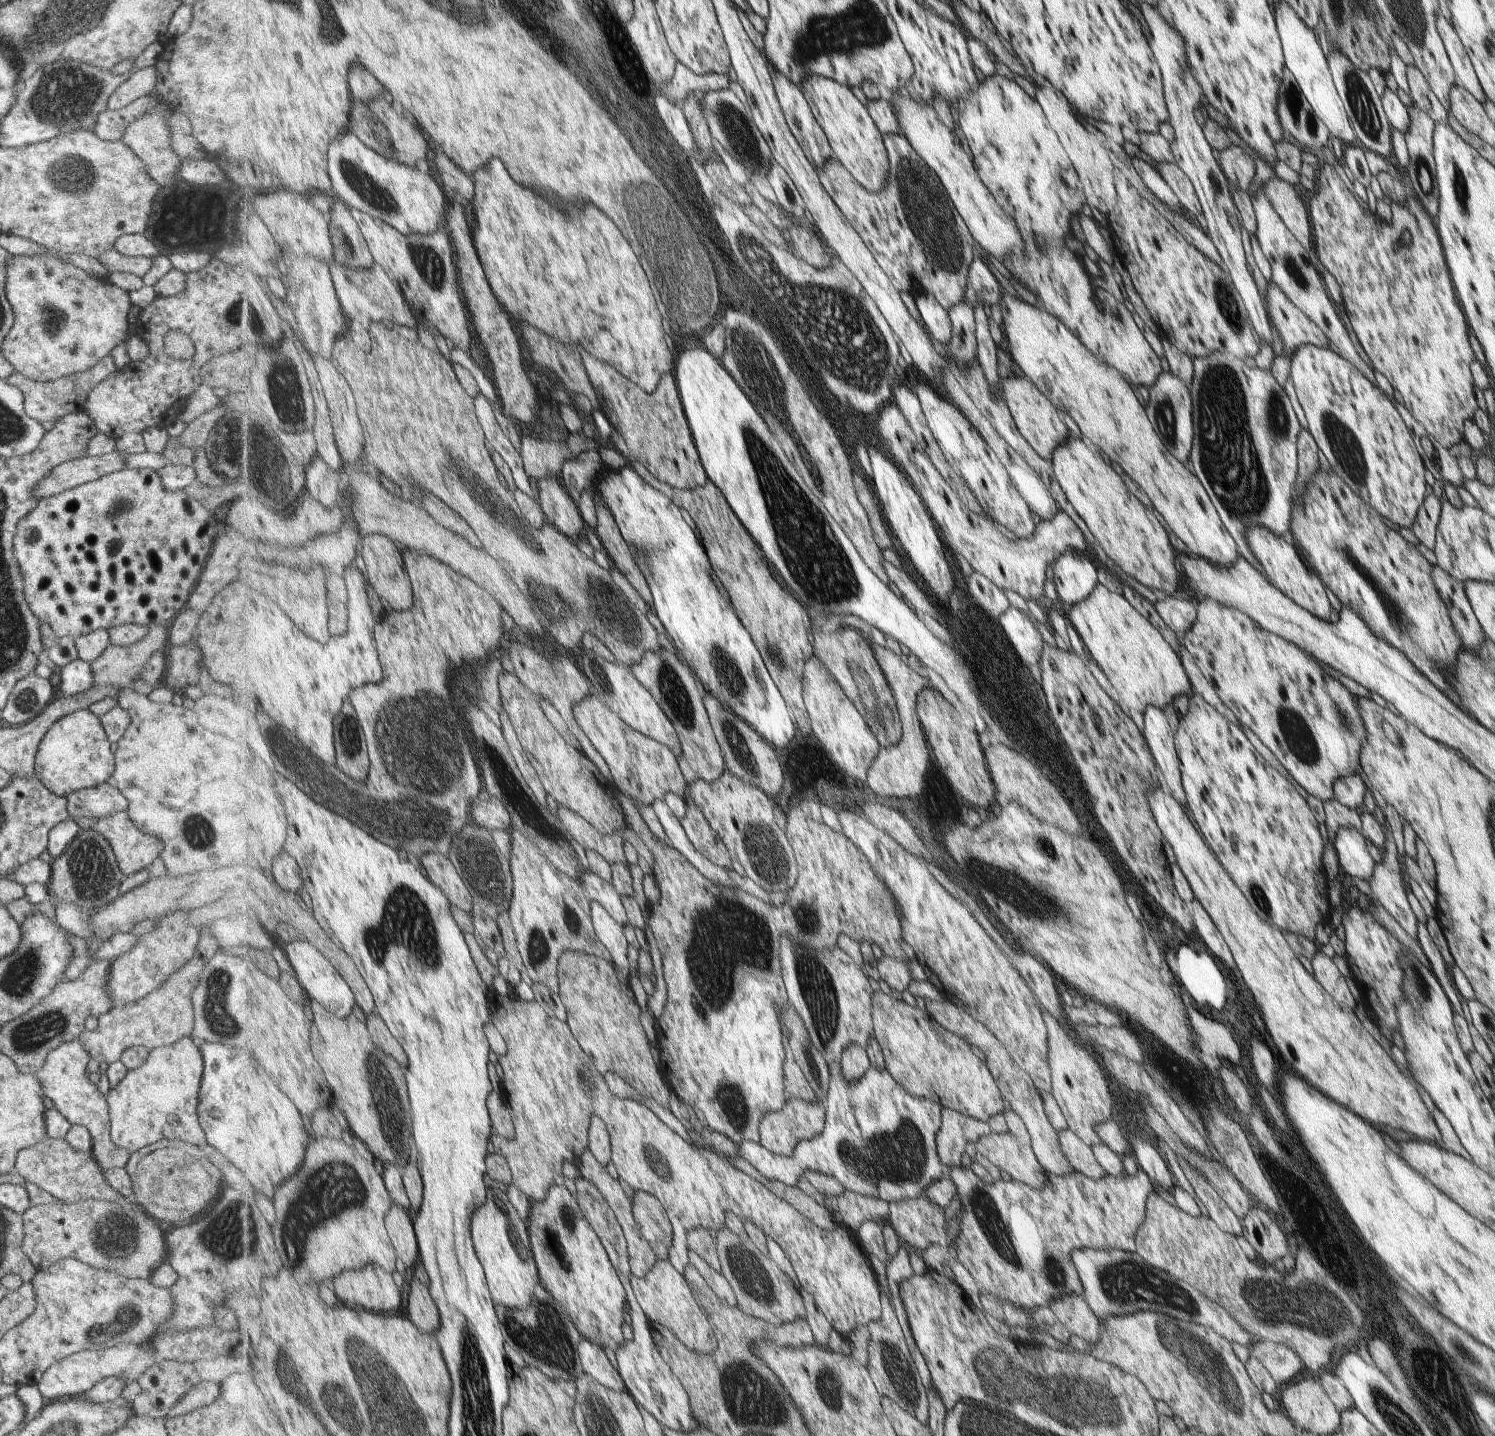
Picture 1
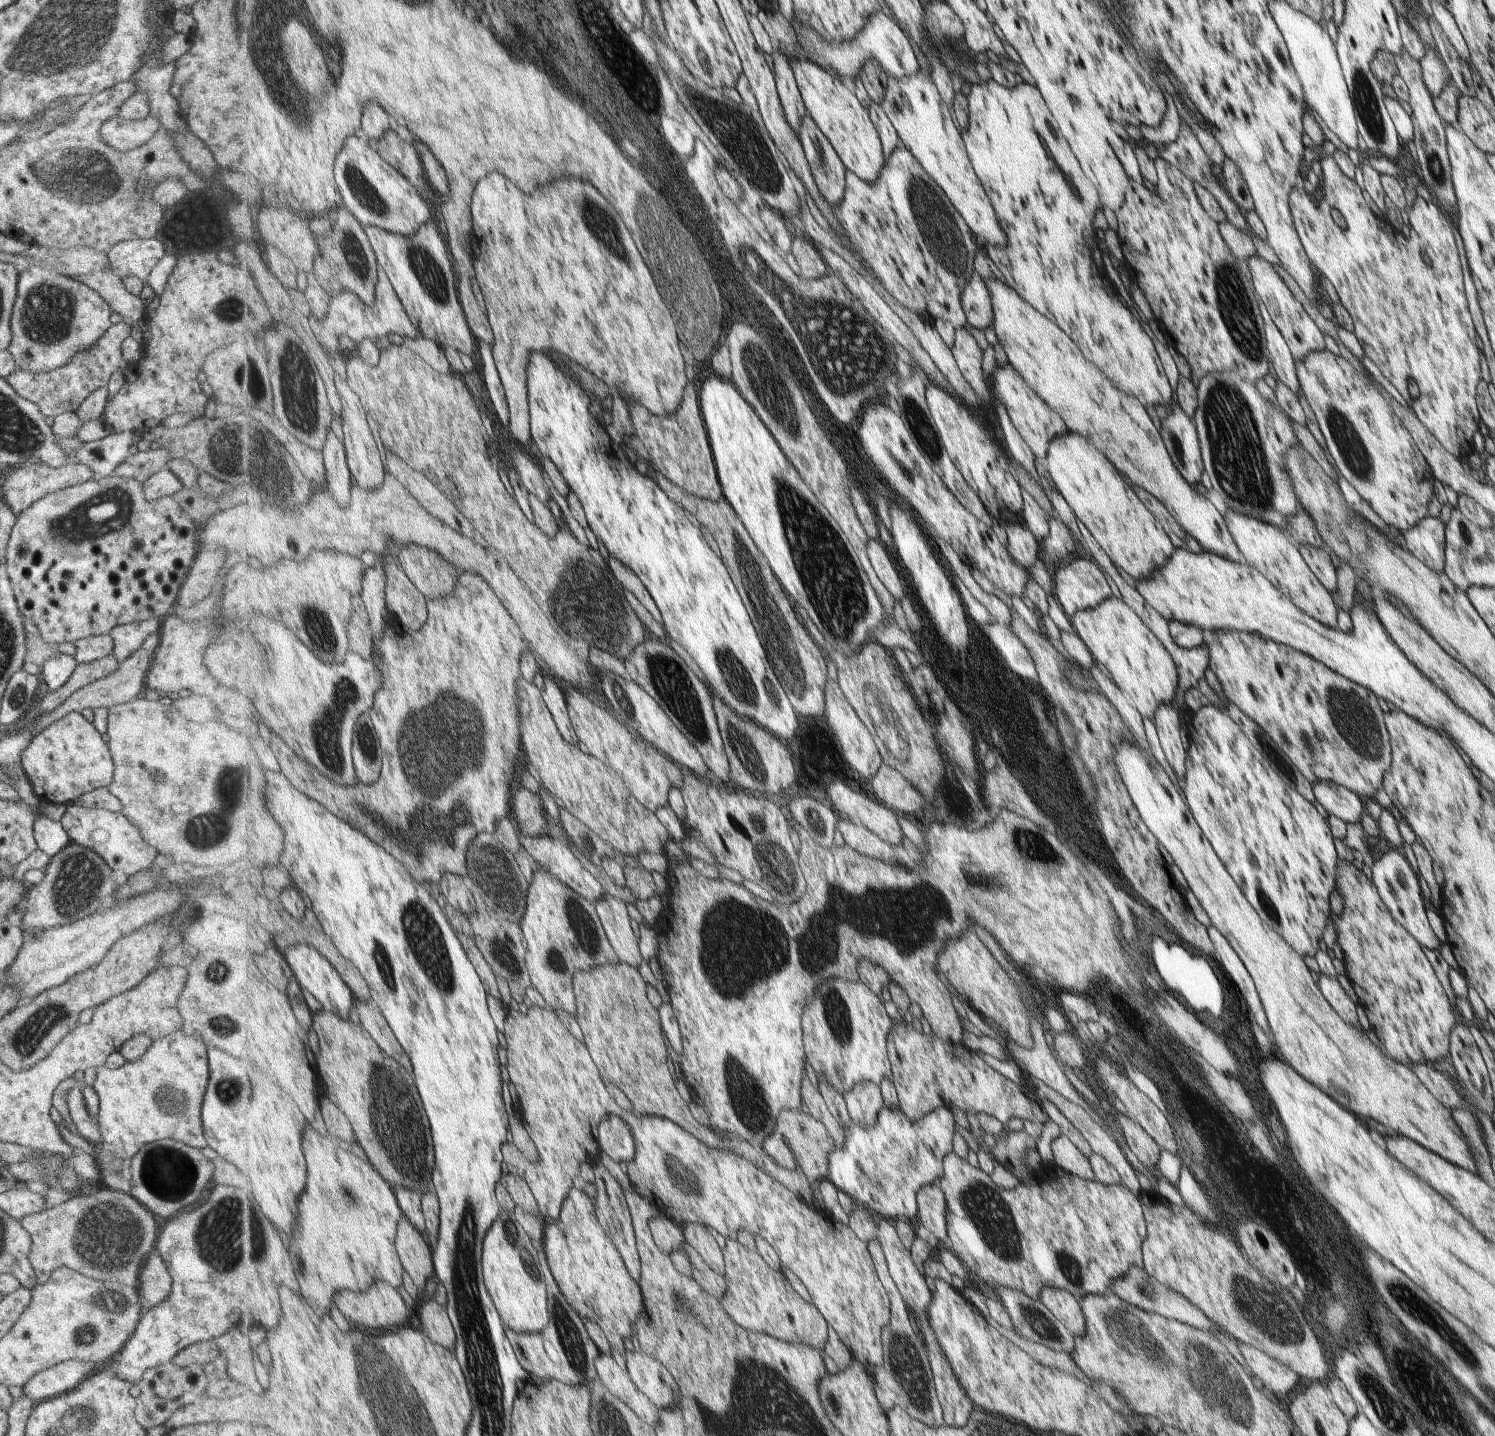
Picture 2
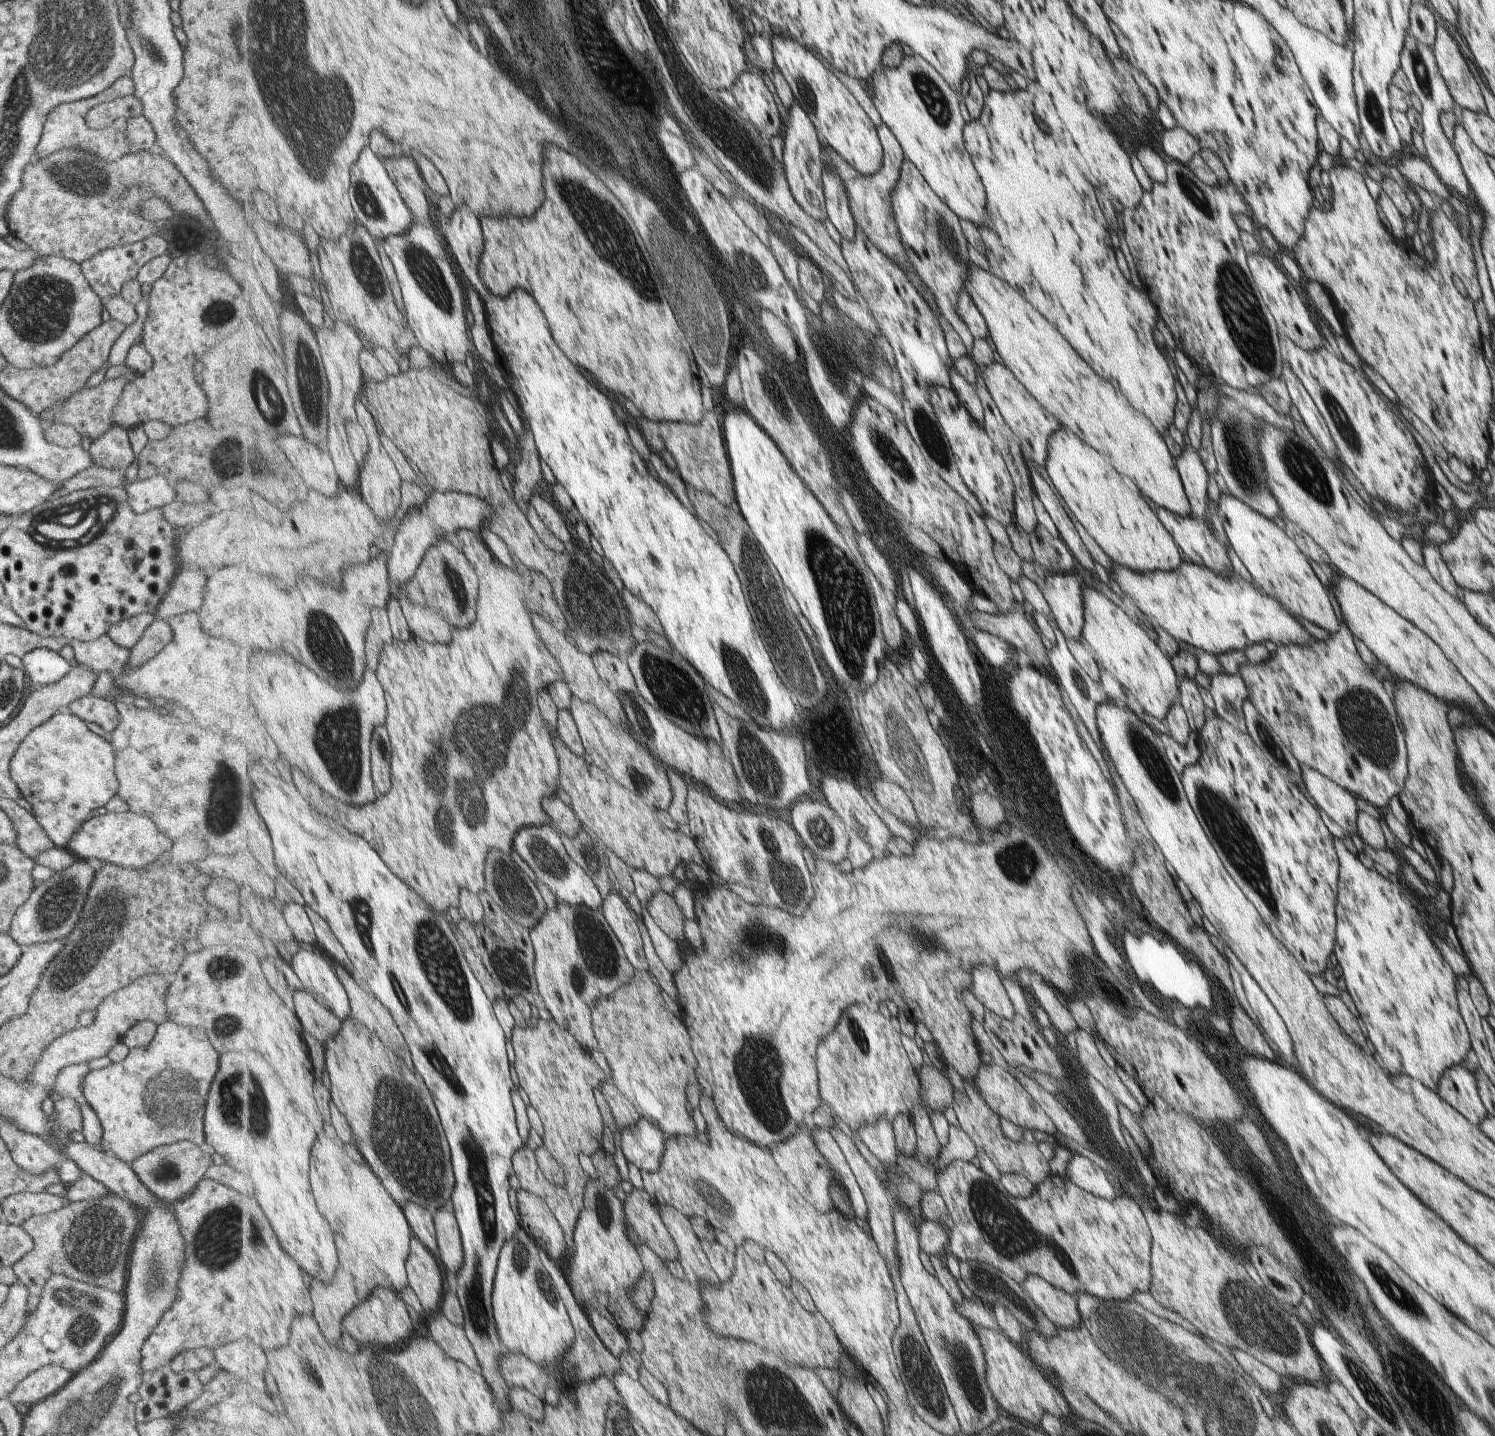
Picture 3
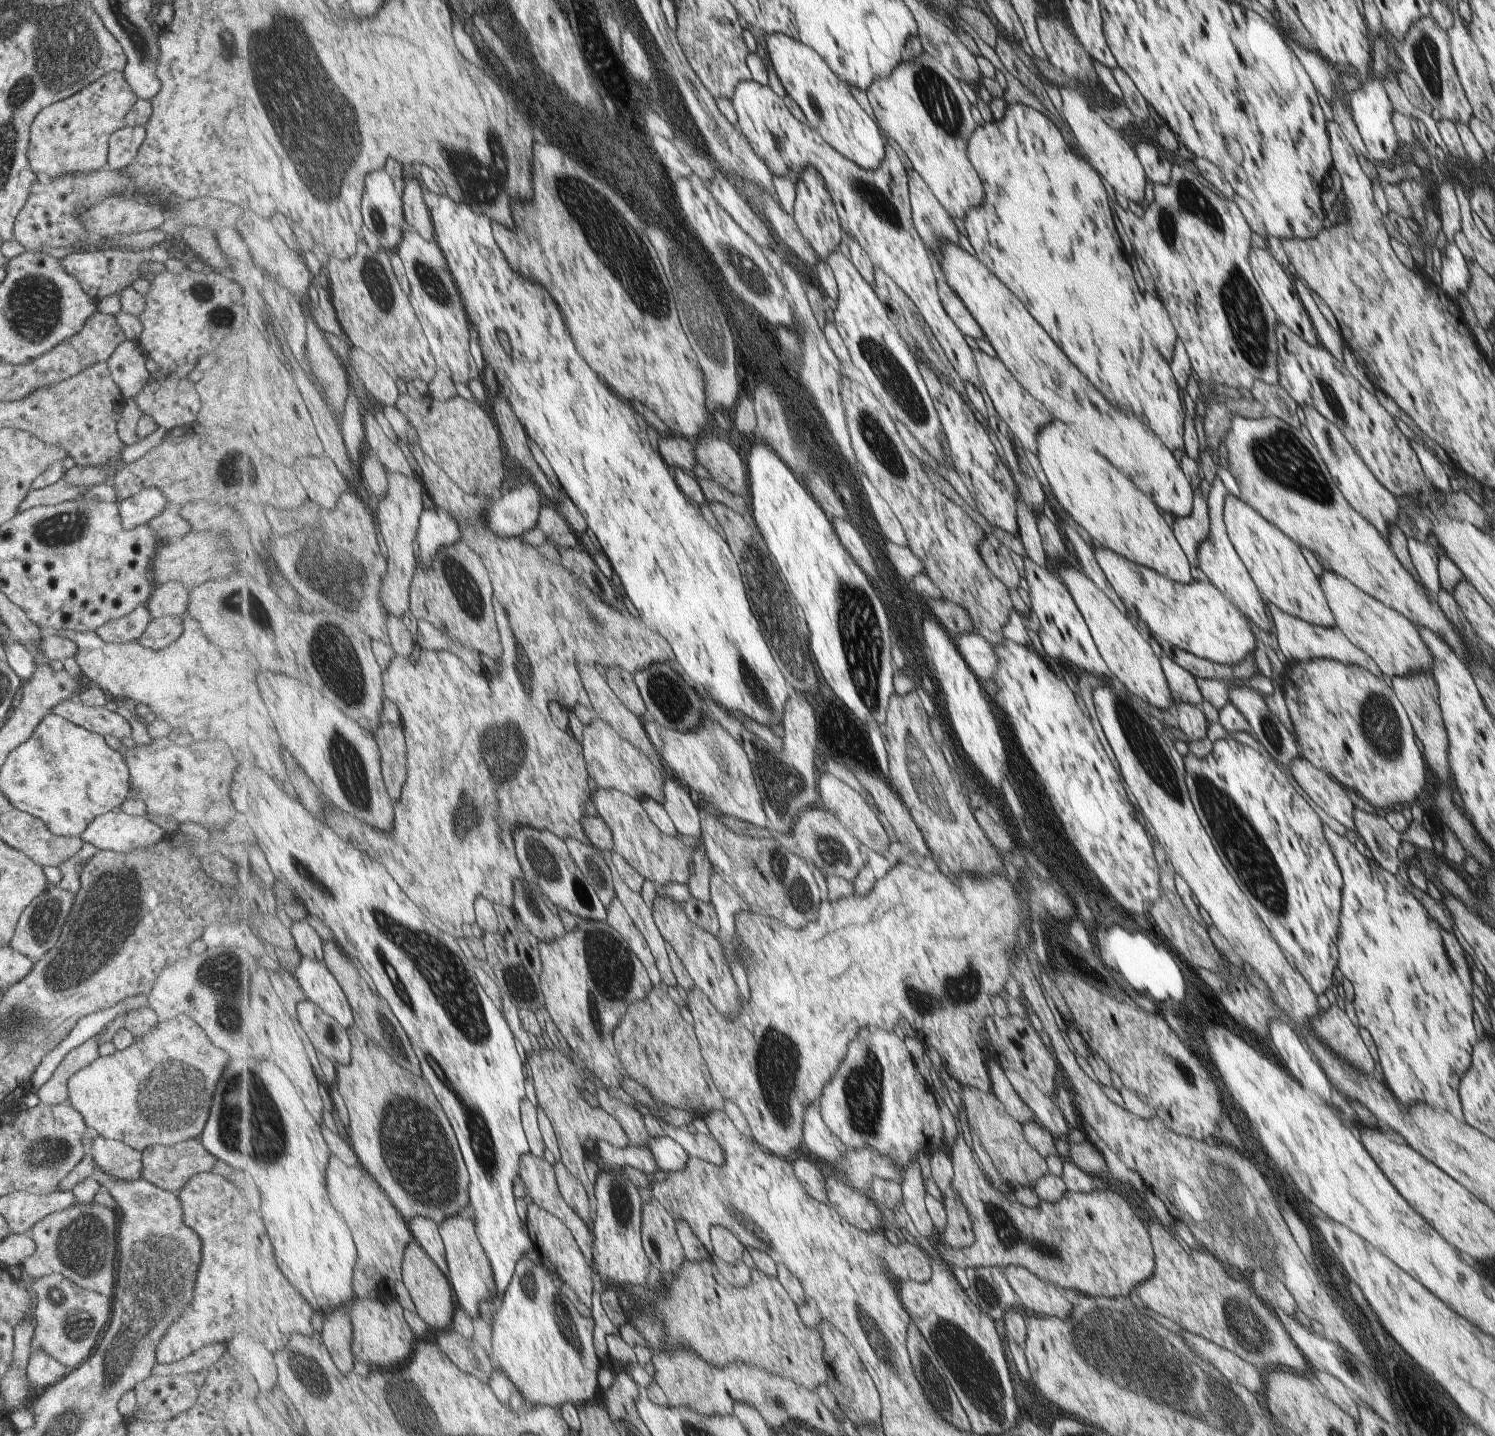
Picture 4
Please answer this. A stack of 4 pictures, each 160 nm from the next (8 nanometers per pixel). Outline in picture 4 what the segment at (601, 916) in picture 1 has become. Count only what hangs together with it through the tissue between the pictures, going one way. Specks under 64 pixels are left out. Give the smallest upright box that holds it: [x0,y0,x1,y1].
[607,898,663,986]

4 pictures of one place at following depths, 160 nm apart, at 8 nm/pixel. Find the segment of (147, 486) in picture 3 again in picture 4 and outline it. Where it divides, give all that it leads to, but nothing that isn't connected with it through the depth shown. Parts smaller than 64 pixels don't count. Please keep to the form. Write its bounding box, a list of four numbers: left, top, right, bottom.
[117,487,167,531]

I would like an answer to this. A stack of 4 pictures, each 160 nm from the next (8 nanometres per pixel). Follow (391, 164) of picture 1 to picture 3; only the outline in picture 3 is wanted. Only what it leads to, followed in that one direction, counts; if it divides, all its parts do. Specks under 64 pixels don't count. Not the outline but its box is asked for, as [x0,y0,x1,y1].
[350,147,415,241]

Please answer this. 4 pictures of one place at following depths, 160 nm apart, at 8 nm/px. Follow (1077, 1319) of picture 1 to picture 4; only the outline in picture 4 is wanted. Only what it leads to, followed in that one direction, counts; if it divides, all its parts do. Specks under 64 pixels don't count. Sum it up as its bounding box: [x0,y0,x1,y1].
[1001,1266,1073,1319]

